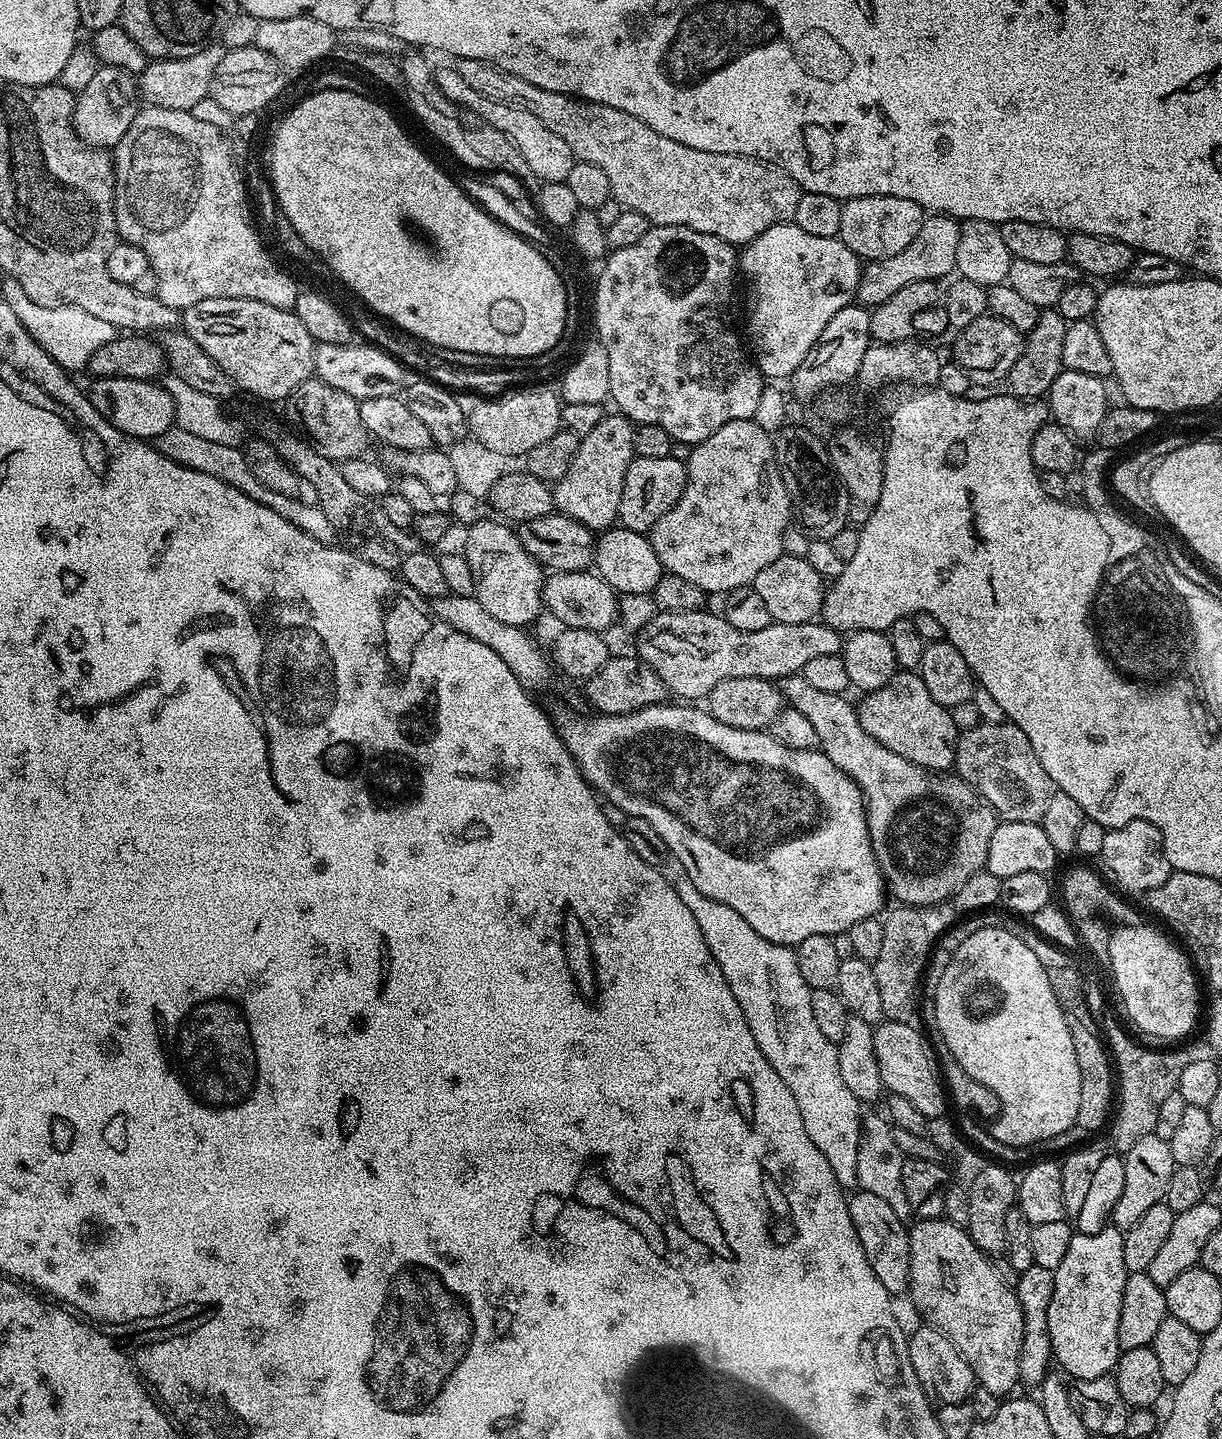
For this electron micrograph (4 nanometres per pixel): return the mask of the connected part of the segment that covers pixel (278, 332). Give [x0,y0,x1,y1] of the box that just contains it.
[182,298,316,400]

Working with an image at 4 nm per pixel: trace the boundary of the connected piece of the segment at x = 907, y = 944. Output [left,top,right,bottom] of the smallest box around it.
[872,906,934,1026]

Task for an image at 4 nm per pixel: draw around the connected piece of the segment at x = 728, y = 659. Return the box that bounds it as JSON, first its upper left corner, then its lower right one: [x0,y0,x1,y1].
[634,610,842,702]

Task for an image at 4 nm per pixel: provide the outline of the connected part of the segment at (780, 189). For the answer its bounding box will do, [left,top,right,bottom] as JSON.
[454,58,802,246]

